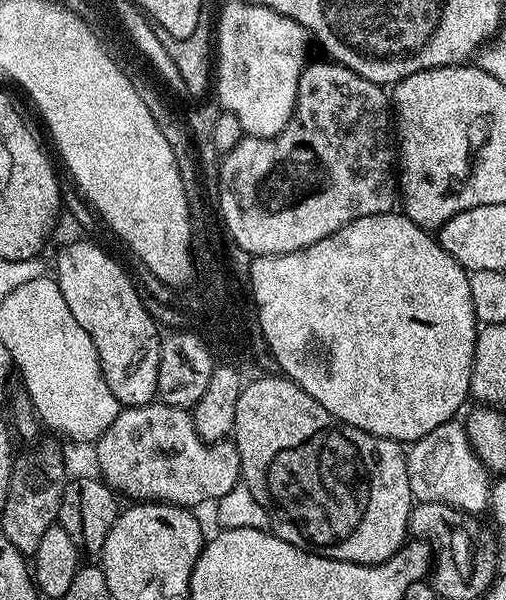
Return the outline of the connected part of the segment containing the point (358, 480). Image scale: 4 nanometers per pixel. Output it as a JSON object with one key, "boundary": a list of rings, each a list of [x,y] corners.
{"boundary":[[[278,375],[279,377],[259,376],[261,377],[257,378],[256,381],[248,380],[244,384],[241,395],[237,399],[237,419],[235,420],[233,440],[239,452],[239,472],[242,484],[247,485],[249,491],[253,491],[253,499],[257,499],[257,503],[261,503],[261,507],[265,507],[271,520],[270,532],[293,547],[327,557],[330,561],[357,563],[361,567],[382,567],[388,559],[402,550],[409,537],[413,498],[409,491],[407,454],[404,446],[393,439],[366,433],[341,419],[337,419],[329,411],[325,411],[325,407],[321,407],[321,403],[317,403],[317,399],[309,396],[302,387],[295,384],[286,375]]]}

